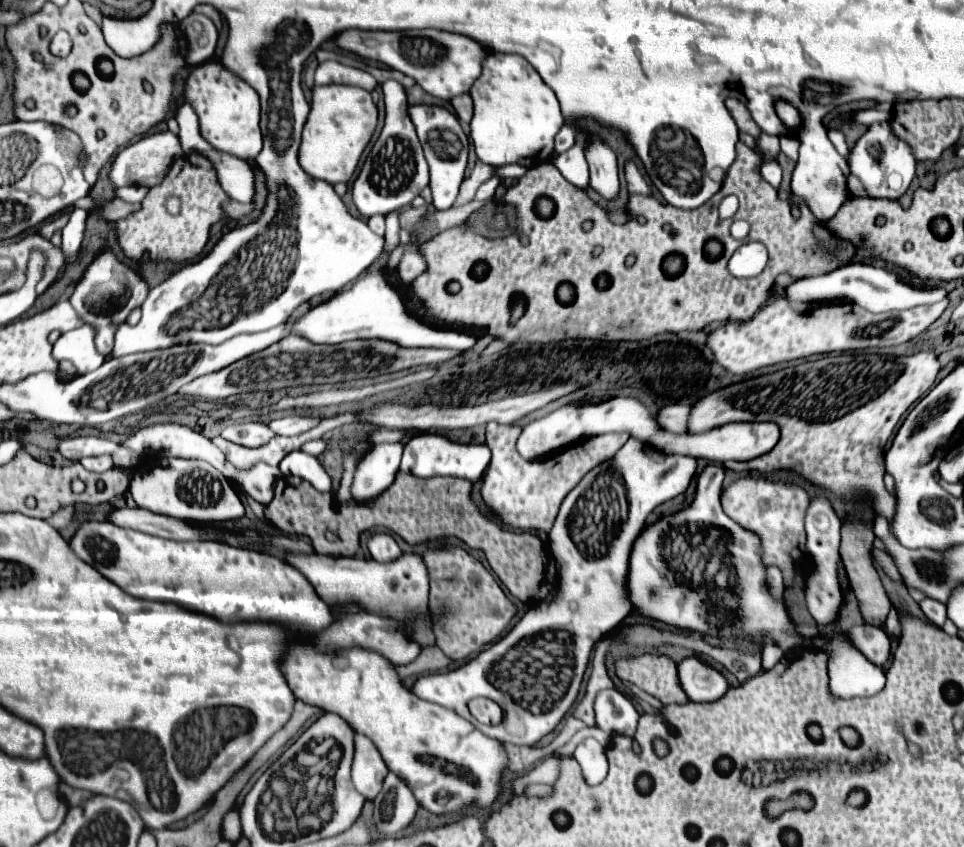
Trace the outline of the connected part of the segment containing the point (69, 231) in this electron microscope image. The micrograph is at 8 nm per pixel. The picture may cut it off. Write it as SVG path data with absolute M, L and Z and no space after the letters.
M72 210L68 224L62 228L62 252L72 258L76 256L76 252L82 246L82 238L84 238L84 230L86 230L86 218L88 212L86 210Z

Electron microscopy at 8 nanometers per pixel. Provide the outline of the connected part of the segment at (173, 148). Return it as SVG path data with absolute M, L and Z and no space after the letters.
M170 130L160 132L156 136L146 136L130 146L126 146L116 158L114 158L114 166L112 166L112 180L116 188L122 186L158 186L164 176L168 174L174 158L178 158L182 154L180 150L180 140L176 134L172 134Z

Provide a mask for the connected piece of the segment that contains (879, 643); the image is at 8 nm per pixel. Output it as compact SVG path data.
M862 624L848 630L848 636L856 646L860 646L860 652L870 658L870 662L884 666L884 662L890 658L890 640L888 634L882 628Z

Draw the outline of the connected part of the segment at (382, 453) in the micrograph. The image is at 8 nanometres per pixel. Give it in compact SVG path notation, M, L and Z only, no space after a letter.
M376 444L372 446L358 464L354 484L352 484L352 498L354 500L372 500L382 494L396 478L400 468L404 444Z

